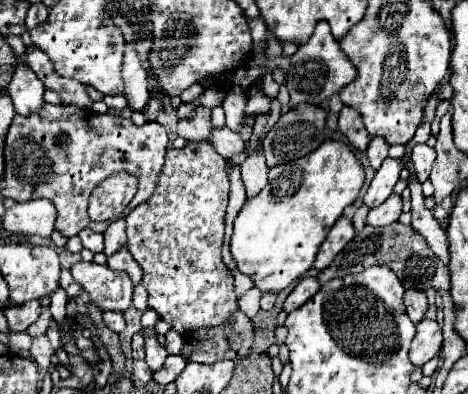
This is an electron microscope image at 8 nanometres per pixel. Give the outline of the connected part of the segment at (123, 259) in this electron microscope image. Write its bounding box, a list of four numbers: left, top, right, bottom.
[108,246,142,284]

